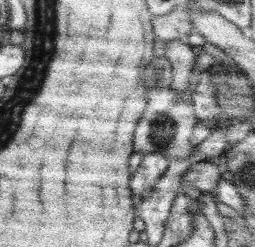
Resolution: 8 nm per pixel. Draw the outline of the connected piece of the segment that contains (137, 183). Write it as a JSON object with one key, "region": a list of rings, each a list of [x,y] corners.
{"region":[[[147,153],[144,155],[141,165],[131,177],[129,189],[131,189],[132,195],[145,197],[151,193],[153,185],[165,173],[169,164],[168,159],[163,157],[163,153]]]}

